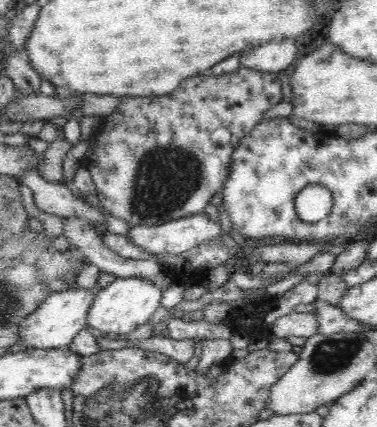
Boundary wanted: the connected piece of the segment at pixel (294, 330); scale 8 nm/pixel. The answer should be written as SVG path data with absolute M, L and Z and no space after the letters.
M291 312L280 317L271 326L271 336L285 338L286 336L303 336L309 338L319 332L318 317L314 312Z

